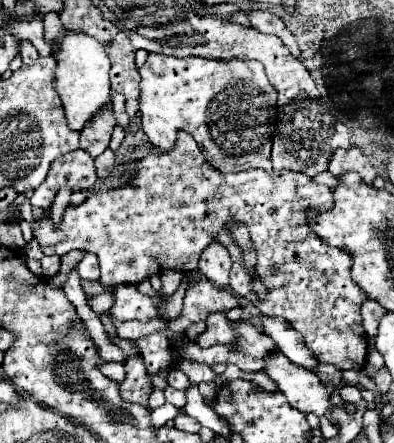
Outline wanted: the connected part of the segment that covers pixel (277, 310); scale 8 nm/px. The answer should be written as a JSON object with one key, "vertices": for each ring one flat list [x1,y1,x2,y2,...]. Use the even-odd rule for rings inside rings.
{"vertices":[[179,132,175,148,171,152,163,152,159,148,151,148,147,156,135,160,135,172,127,184,113,190,101,190,77,206,67,208,61,220,61,226,55,230,53,222,49,220,49,208,45,210,45,218,39,220,33,226,33,236,41,244,41,250,45,254,65,254,69,250,83,250,93,252,99,258,101,266,101,284,139,284,145,278,153,274,161,274,165,270,179,270,179,272,191,272,197,268,197,260,201,256,201,250,215,238,221,244,227,246,231,252,233,268,231,268,231,290,237,296,247,298,253,304,259,304,259,300,253,296,249,286,249,276,237,276,245,274,243,268,243,252,239,252,239,246,227,236,227,230,221,228,229,218,239,218,241,224,247,224,247,230,251,234,251,244,255,244,257,252,257,264,255,274,265,282,269,296,265,302,261,302,261,312,267,316,283,316,289,320,297,332,303,334,303,340,307,348,317,356,319,362,333,364,341,370,361,368,365,364,367,356,367,340,365,330,361,324,359,306,365,300,365,292,351,280,351,256,343,252,341,248,331,248,325,240,305,230,303,236,303,224,305,222,305,208,331,208,333,206,333,194,327,186,315,184,309,176,301,172,291,170,243,170,237,173,223,173,209,166,207,161,202,161,202,151,191,134]]}

